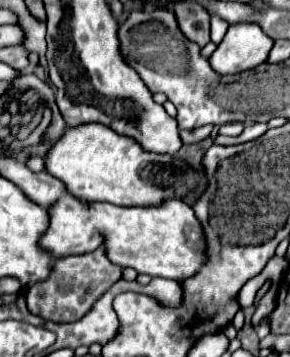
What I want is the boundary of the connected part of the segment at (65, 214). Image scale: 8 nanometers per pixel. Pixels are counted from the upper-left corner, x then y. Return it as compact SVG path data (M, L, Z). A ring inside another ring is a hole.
M63 193L59 203L47 209L51 219L47 231L39 237L39 245L55 259L97 249L103 243L103 237L87 225L87 209L89 207L85 207L83 201Z

